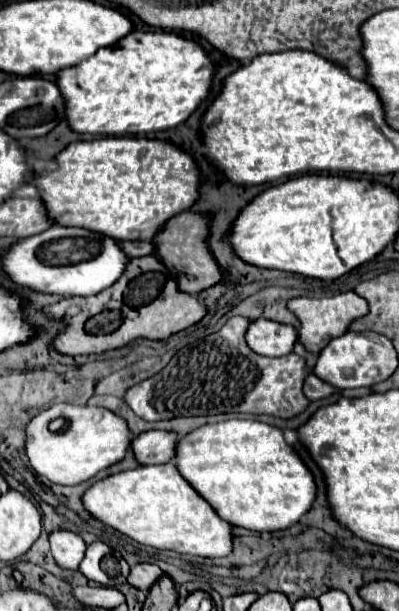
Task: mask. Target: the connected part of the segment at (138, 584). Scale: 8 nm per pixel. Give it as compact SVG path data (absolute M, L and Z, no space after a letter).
M139 563L135 567L131 567L131 575L129 575L129 585L135 589L143 589L149 591L149 587L163 577L163 571L157 565L151 563Z

